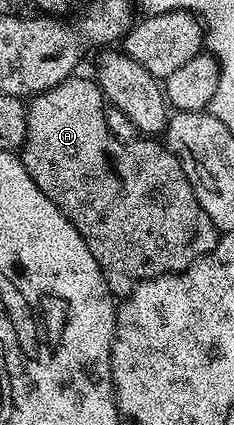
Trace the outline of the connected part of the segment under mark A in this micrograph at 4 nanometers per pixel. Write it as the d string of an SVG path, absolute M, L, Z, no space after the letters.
M80 75L70 76L65 81L58 83L57 86L50 87L44 93L33 96L26 105L28 126L18 156L26 167L30 179L34 179L34 183L38 183L42 195L46 195L46 199L50 199L50 203L54 203L58 207L58 211L62 211L62 215L66 215L66 219L70 219L70 223L74 223L78 235L82 235L86 247L90 247L90 255L94 255L98 267L104 273L104 279L108 283L108 290L112 292L112 296L123 299L133 293L141 281L152 281L155 277L161 277L167 273L183 273L198 258L211 253L216 247L218 230L216 224L210 219L210 215L206 215L206 211L202 211L196 193L186 179L186 171L182 171L182 163L178 163L178 159L168 150L167 145L156 139L137 139L127 143L114 139L114 135L106 123L105 108L104 92L100 89L99 84L93 78L91 81L90 78L80 77Z

